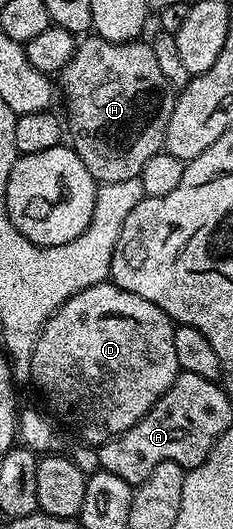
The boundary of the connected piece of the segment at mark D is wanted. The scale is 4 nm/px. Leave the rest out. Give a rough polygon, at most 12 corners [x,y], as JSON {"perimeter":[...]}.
{"perimeter":[[109,281],[42,326],[30,379],[83,444],[178,376],[175,324]]}

